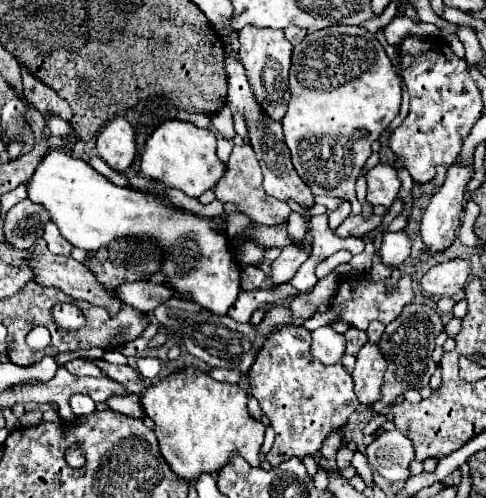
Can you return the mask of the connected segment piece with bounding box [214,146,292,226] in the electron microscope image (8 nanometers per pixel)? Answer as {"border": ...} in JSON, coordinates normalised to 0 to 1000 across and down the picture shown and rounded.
{"border":[[[481,293],[477,309],[473,309],[473,321],[469,321],[469,341],[465,341],[461,357],[449,365],[449,373],[440,378],[440,390],[444,390],[444,402],[453,402],[457,410],[477,406],[514,442],[547,450],[547,454],[584,450],[593,442],[597,426],[601,426],[588,406],[556,398],[539,382],[539,345],[535,345],[535,329],[527,321],[527,309],[523,309],[519,293]]]}

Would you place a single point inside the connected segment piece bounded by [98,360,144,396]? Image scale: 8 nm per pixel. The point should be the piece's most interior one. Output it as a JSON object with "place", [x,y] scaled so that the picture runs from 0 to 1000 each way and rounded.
{"place":[276,769]}

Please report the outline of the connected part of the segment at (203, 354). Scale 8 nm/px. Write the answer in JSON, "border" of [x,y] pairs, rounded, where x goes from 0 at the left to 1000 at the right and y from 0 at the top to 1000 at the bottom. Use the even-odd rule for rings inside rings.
{"border":[[[350,598],[329,618],[317,622],[317,639],[346,663],[354,663],[387,699],[387,707],[412,723],[420,723],[436,739],[490,739],[498,751],[510,747],[510,739],[523,731],[523,707],[531,707],[543,695],[543,683],[551,679],[556,663],[568,663],[572,651],[601,651],[601,631],[593,618],[568,614],[543,647],[531,651],[523,663],[510,647],[494,651],[481,647],[473,635],[449,635],[440,627],[424,627],[420,618],[407,618],[391,602]]]}

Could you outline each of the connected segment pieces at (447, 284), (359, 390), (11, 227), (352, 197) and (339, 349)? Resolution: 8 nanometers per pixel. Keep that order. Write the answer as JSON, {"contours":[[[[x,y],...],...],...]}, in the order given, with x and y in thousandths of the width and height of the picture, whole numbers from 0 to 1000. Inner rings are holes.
{"contours":[[[[922,522],[922,526],[897,530],[889,542],[881,542],[864,562],[864,578],[868,578],[872,594],[881,594],[881,598],[938,594],[938,590],[955,586],[963,558],[967,558],[967,526]]],[[[753,687],[733,711],[724,759],[733,767],[733,795],[749,815],[765,815],[782,799],[782,775],[794,747],[794,723],[774,691]]],[[[58,398],[37,406],[8,438],[8,482],[29,498],[62,498],[82,474],[91,450],[103,442],[99,426],[82,410],[66,410]]],[[[679,52],[630,68],[630,76],[601,100],[597,185],[601,197],[580,253],[609,345],[642,378],[646,394],[704,394],[716,406],[737,406],[728,373],[741,337],[765,309],[765,285],[778,281],[778,273],[819,233],[827,201],[827,161],[786,88],[765,64],[737,52]]],[[[663,655],[642,667],[642,711],[663,731],[695,731],[708,711],[708,695],[708,675],[687,667],[683,655]]]]}

